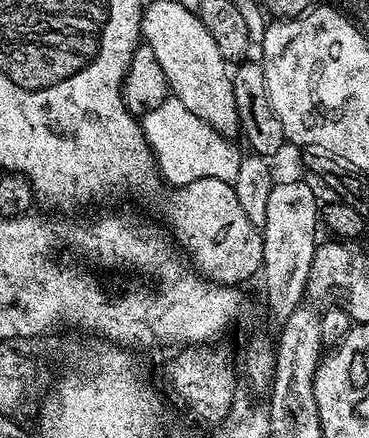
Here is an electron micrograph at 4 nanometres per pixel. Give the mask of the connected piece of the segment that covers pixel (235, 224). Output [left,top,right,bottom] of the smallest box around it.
[161,178,263,286]

